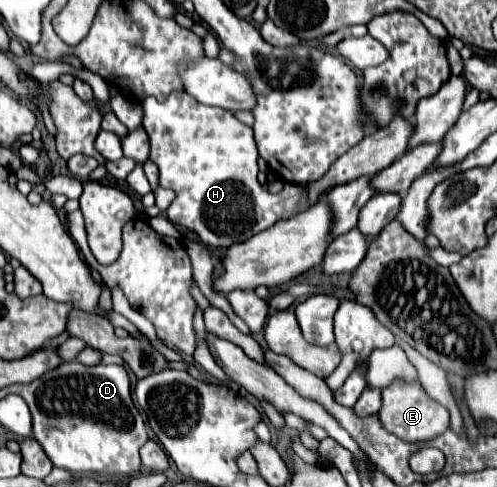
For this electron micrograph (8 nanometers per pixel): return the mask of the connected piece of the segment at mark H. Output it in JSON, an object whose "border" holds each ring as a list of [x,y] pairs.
{"border":[[[172,92],[164,102],[158,102],[156,98],[146,98],[142,102],[142,108],[144,130],[150,136],[150,160],[160,170],[160,186],[176,192],[174,202],[166,210],[172,224],[196,232],[208,248],[228,248],[298,212],[298,196],[302,196],[304,184],[284,184],[282,192],[278,194],[270,194],[268,190],[264,190],[256,180],[258,148],[252,136],[252,128],[242,124],[232,112],[204,106],[188,92]]]}

